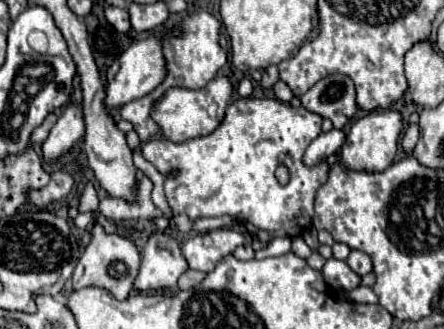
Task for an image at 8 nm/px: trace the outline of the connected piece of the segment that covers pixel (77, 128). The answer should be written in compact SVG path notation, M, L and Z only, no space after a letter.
M66 105L64 113L52 127L48 139L42 145L42 157L46 163L54 163L64 153L68 153L84 135L84 121L82 121L82 107L80 105Z

